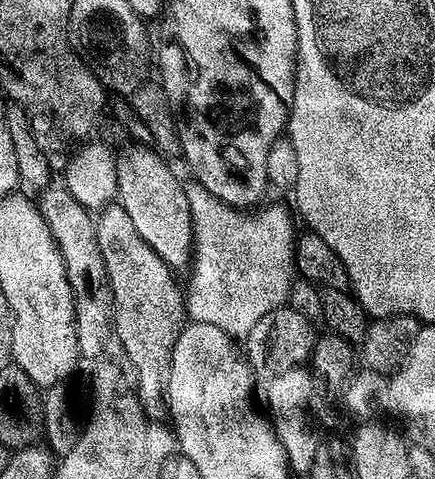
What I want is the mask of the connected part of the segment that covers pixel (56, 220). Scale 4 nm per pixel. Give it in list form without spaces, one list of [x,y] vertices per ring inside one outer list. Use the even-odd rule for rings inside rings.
[[[49,185],[39,192],[38,208],[48,226],[60,257],[64,262],[66,277],[72,290],[72,318],[76,324],[78,349],[85,360],[96,359],[108,347],[113,338],[112,290],[108,284],[106,265],[102,261],[102,249],[98,249],[96,224],[93,216],[80,203],[74,201],[68,188]]]

